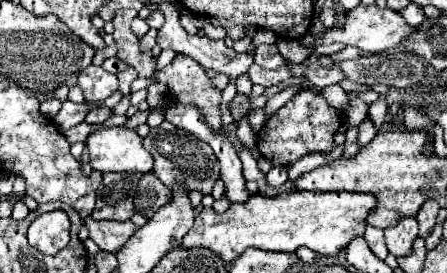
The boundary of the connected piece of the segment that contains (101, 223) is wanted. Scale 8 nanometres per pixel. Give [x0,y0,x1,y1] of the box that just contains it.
[84,216,138,252]

